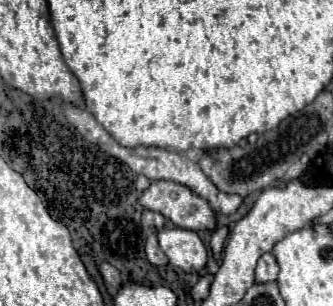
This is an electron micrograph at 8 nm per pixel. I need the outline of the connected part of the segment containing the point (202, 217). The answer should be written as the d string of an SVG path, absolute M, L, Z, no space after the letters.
M156 180L140 194L138 202L148 210L160 212L178 228L198 232L214 228L216 222L208 202L178 182Z

